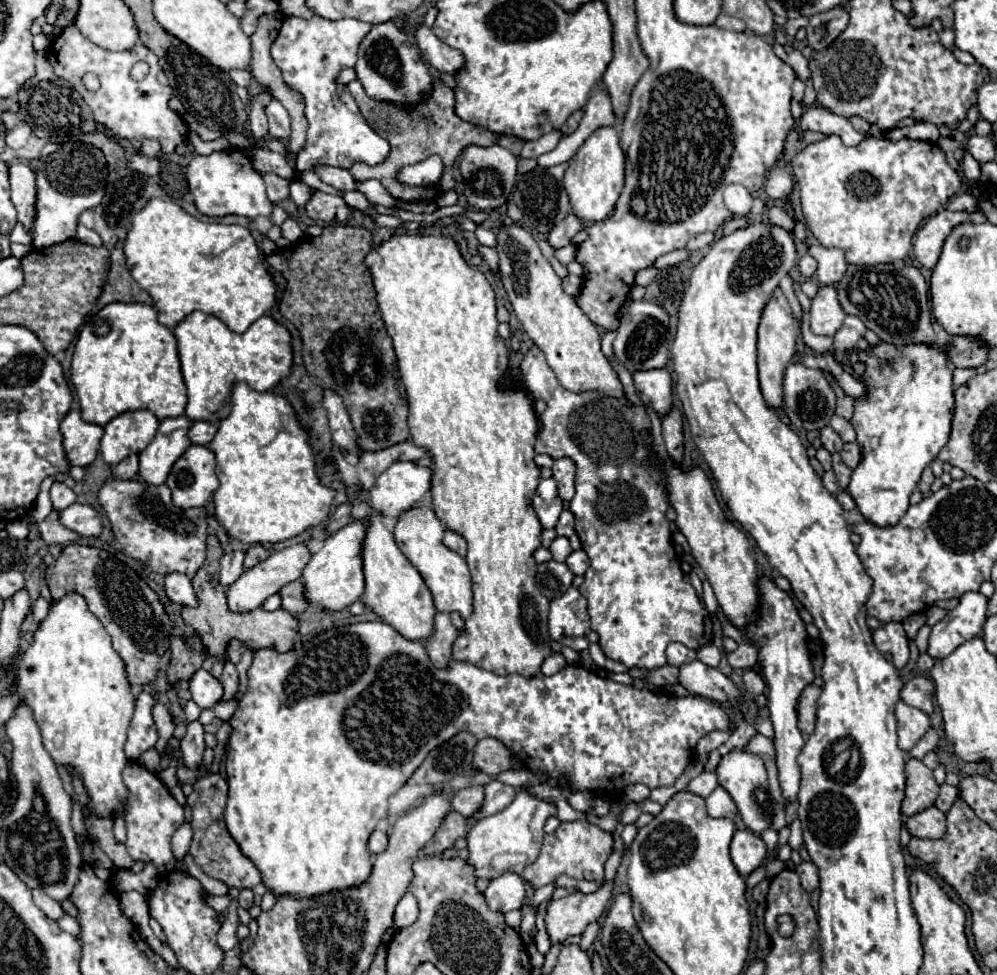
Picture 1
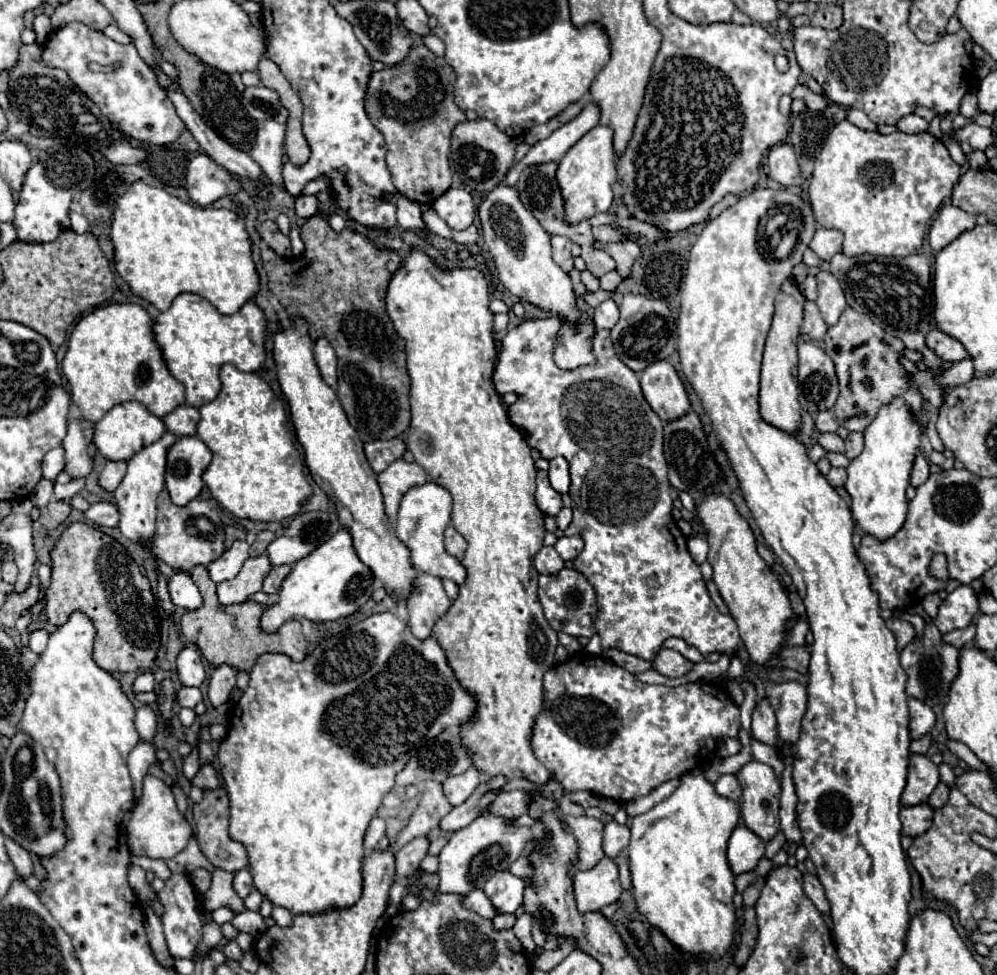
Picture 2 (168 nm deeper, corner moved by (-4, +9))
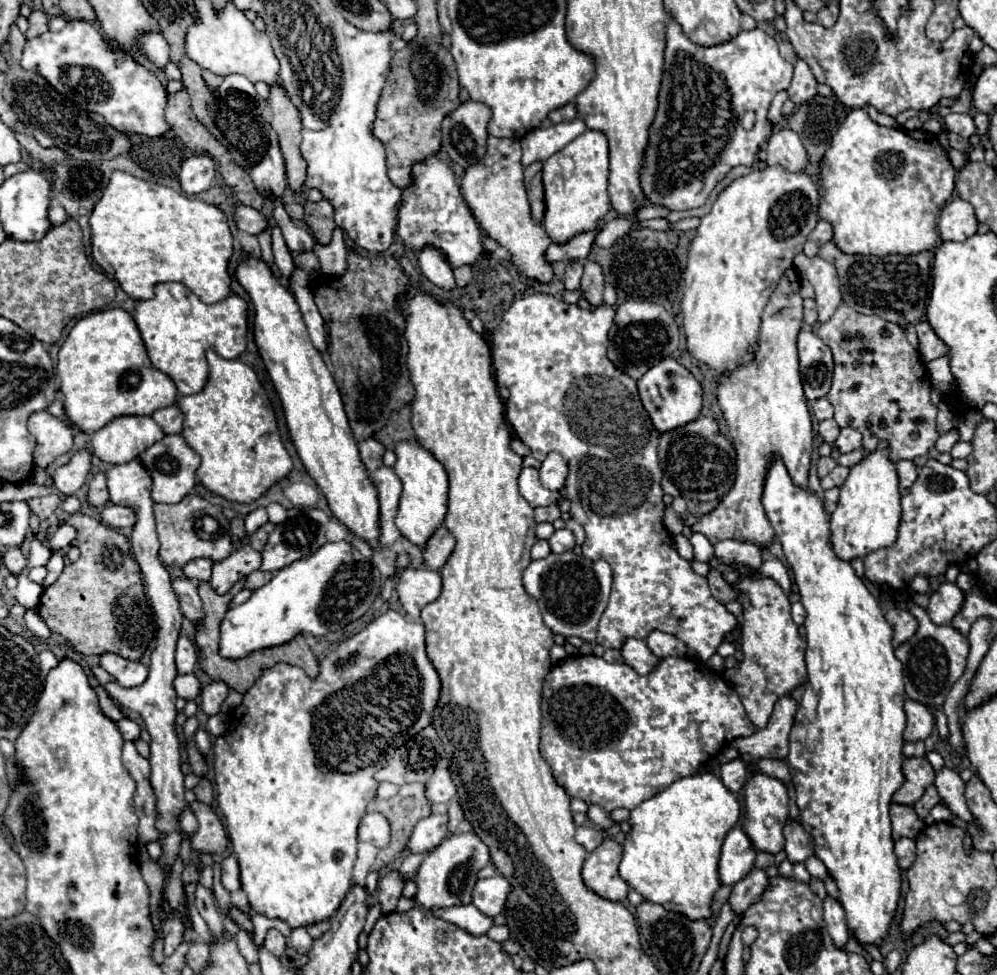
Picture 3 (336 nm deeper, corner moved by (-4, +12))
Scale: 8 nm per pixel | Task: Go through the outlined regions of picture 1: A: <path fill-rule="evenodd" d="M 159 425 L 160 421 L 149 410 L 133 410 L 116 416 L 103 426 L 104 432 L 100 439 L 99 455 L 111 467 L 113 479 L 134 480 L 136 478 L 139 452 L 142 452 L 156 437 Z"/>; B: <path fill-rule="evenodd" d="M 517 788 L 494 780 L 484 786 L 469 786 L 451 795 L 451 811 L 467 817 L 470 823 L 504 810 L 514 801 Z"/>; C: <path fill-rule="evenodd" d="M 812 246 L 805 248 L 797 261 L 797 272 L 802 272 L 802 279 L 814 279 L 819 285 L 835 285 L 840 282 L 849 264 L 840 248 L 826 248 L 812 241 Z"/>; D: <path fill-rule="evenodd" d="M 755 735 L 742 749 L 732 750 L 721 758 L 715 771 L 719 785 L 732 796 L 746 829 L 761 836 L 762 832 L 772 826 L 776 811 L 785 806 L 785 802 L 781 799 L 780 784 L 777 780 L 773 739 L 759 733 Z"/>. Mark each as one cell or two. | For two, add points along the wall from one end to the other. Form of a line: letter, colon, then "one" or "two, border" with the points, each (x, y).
A: two, border (138, 454), (131, 453), (111, 467)
B: two, border (484, 786), (483, 799), (479, 807), (468, 818)
C: two, border (804, 251), (816, 263), (814, 278)
D: two, border (740, 749), (757, 755), (761, 759), (766, 771), (770, 795), (781, 806)

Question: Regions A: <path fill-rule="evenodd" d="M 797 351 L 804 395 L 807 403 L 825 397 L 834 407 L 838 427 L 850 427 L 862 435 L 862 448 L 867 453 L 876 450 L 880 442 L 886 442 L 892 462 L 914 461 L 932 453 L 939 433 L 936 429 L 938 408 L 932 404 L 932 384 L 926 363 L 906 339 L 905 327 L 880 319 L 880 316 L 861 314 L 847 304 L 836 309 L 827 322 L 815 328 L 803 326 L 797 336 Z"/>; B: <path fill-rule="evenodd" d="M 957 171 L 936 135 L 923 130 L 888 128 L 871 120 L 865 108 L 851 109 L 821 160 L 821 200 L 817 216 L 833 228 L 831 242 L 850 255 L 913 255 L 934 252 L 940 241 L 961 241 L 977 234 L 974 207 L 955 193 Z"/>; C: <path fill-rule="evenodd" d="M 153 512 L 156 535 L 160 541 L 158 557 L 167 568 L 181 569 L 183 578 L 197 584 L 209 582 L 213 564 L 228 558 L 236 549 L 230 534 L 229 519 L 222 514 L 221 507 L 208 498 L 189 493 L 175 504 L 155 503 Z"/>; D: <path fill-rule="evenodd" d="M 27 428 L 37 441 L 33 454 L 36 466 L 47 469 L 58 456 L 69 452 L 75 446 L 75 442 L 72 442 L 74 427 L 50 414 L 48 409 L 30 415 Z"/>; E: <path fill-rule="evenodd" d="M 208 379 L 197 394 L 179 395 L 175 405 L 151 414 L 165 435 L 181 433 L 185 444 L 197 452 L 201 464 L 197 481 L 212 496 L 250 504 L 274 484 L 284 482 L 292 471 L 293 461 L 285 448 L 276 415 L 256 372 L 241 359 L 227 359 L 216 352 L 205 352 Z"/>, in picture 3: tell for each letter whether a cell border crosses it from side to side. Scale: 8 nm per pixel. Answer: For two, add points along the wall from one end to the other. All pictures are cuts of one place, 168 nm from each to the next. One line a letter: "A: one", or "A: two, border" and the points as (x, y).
A: two, border (814, 328), (814, 333), (829, 348), (832, 354), (831, 383), (826, 396)
B: two, border (955, 196), (941, 208), (938, 215), (936, 226), (940, 240)
C: two, border (215, 562), (205, 557), (196, 557), (190, 559), (181, 569)
D: one
E: two, border (174, 405), (183, 415), (181, 432)

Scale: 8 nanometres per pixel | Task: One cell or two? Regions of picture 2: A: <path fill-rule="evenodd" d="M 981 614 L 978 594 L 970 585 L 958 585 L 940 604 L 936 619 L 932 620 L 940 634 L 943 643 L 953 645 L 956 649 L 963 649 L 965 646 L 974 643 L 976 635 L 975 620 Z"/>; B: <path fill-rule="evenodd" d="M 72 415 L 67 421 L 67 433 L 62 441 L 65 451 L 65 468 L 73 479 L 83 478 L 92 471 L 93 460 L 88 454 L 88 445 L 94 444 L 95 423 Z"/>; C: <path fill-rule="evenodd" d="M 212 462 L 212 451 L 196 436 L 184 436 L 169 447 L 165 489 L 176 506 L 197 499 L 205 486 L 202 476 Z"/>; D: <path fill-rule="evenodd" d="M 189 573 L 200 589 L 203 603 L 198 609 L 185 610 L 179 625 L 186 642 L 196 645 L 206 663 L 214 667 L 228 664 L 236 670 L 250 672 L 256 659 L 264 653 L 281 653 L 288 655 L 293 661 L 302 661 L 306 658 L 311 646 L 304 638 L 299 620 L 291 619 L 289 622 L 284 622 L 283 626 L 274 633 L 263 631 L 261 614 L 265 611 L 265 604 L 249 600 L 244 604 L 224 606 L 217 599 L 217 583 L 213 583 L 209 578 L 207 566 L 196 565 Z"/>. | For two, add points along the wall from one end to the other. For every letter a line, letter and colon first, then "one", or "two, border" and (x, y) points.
A: two, border (974, 622), (964, 628), (956, 628), (942, 634)
B: one
C: one
D: one

